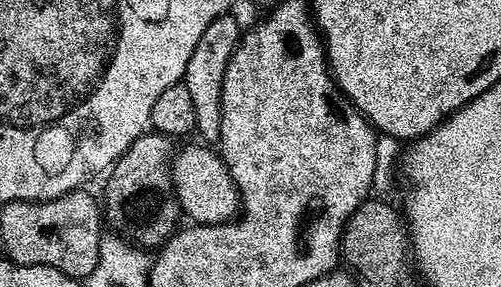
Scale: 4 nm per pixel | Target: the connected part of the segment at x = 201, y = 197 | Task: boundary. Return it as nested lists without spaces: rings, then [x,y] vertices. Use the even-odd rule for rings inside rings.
[[[205,144],[185,146],[176,151],[171,159],[171,177],[173,180],[173,194],[181,205],[181,213],[190,223],[198,226],[219,226],[222,222],[232,222],[238,217],[241,209],[241,198],[237,195],[235,184],[231,180],[229,170],[225,166],[220,153]]]

